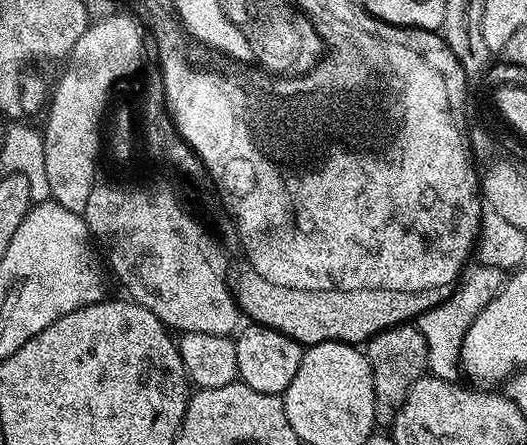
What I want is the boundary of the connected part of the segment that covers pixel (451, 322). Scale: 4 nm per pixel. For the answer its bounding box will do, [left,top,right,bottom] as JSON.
[414,262,505,382]

